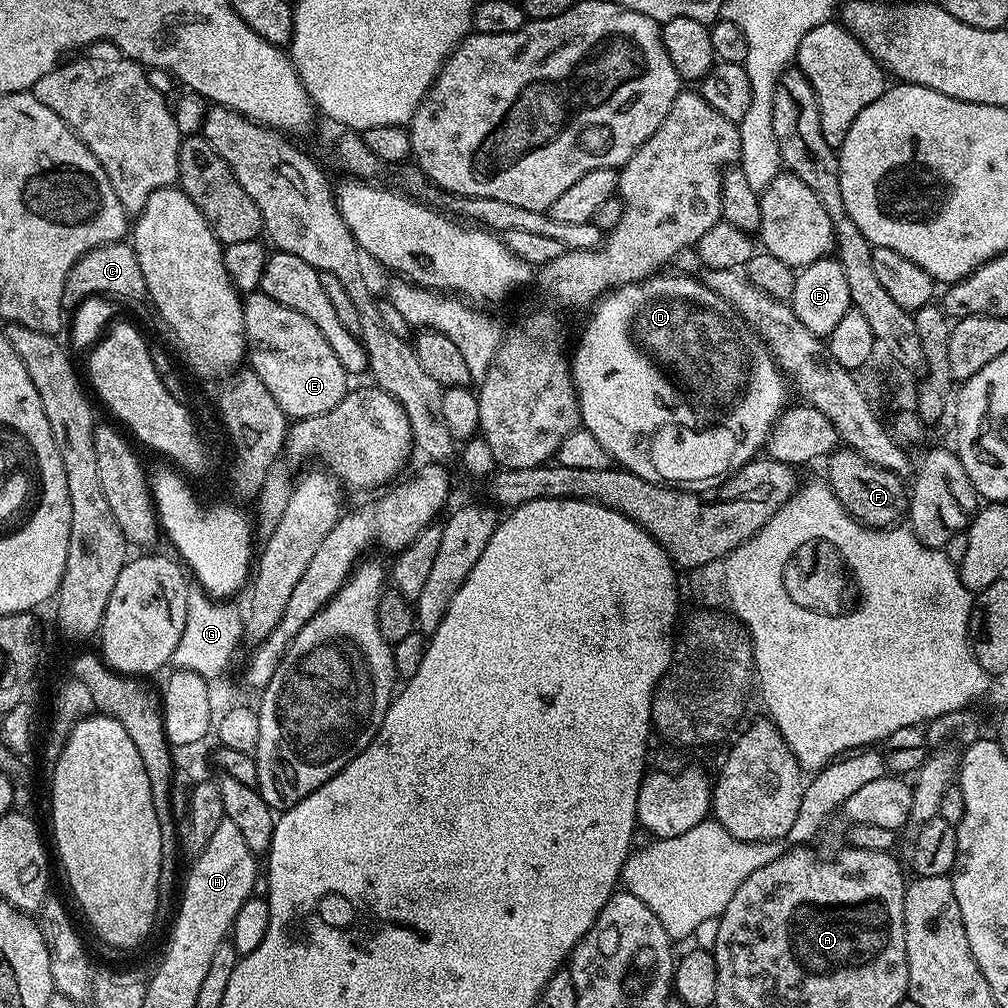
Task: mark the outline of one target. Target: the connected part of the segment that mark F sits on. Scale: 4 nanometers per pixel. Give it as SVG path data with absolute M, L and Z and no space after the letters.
M833 451L827 457L828 487L836 495L838 502L842 502L844 509L861 524L867 524L870 528L893 527L899 521L896 519L905 515L908 506L905 481L890 470L882 470L882 466L874 466L874 462L868 462L857 452L843 451Z

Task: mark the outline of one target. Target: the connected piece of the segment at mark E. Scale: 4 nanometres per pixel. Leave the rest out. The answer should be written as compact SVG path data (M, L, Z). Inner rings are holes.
M249 292L242 303L247 363L262 378L262 386L274 394L274 402L282 406L284 415L297 421L334 410L350 391L350 377L330 350L330 342L322 338L322 330L306 314L274 302L265 292Z

